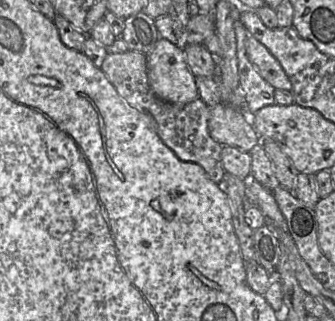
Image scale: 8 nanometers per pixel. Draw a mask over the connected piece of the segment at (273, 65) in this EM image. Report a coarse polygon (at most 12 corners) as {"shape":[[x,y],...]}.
{"shape":[[249,32],[246,52],[275,89],[292,91],[280,62]]}

